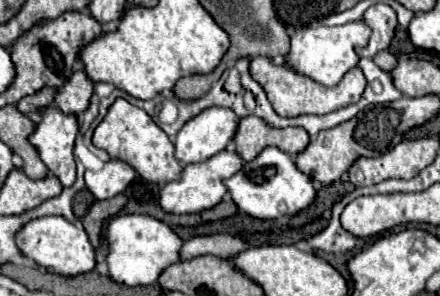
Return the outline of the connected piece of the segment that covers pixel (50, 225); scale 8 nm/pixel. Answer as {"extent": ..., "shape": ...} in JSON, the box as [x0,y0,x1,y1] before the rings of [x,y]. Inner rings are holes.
{"extent":[16,215,96,275],"shape":[[[50,215],[40,217],[24,225],[16,237],[20,251],[24,257],[32,259],[36,265],[46,267],[58,275],[82,275],[96,269],[96,249],[92,247],[86,231],[82,227],[76,227],[68,223],[64,217]]]}

